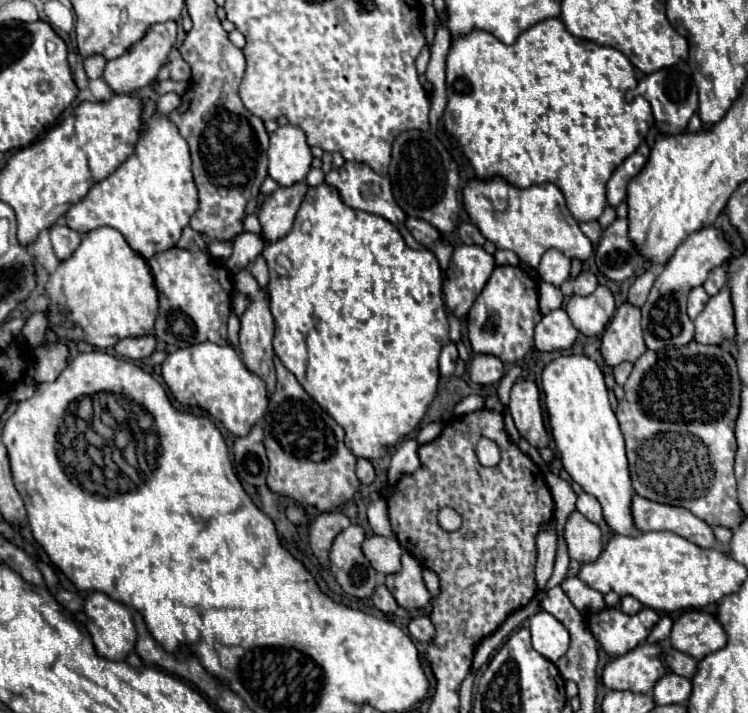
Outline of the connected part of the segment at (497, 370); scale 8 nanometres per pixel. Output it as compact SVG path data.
M478 354L470 364L470 378L476 384L494 384L504 376L504 364L496 356Z

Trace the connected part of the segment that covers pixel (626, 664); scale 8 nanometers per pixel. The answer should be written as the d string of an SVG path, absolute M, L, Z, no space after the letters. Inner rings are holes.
M640 644L632 652L608 662L602 682L610 690L650 692L654 684L668 672L660 644Z

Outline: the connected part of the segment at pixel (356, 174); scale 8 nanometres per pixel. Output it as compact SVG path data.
M346 162L342 168L332 170L326 174L326 182L334 188L338 188L342 200L354 208L354 210L364 210L376 216L382 216L386 220L390 220L392 224L406 220L406 214L402 212L402 208L396 204L394 196L392 196L392 188L388 184L388 180L376 172L372 172L372 168L368 168L362 162Z

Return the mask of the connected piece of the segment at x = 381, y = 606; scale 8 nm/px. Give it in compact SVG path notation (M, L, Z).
M382 584L376 586L376 592L374 592L374 596L372 596L372 602L374 602L374 606L376 606L378 610L382 610L384 614L392 614L392 612L396 612L396 608L398 608L398 602L396 602L394 596L388 592L388 588L384 588Z

